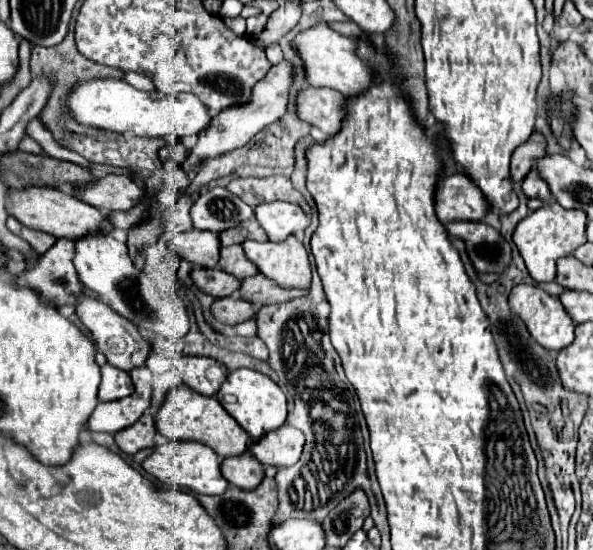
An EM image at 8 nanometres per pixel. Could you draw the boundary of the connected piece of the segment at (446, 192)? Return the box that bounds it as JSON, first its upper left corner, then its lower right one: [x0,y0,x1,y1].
[436,172,490,224]

